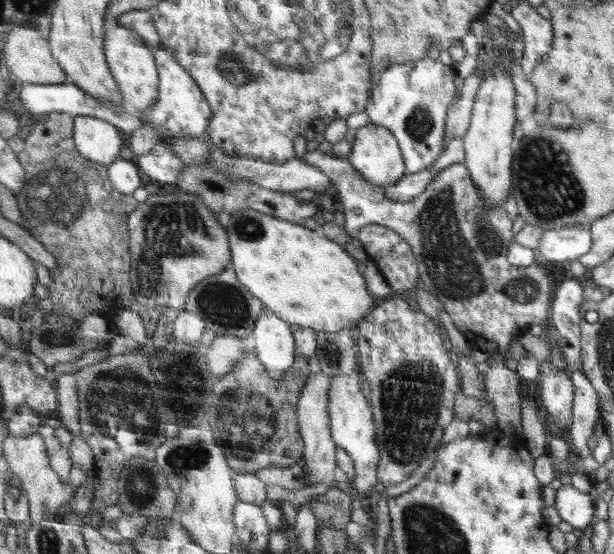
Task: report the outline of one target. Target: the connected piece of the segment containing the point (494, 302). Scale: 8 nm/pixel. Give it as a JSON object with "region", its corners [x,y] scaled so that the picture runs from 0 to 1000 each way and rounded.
{"region":[[[515,269],[511,273],[500,273],[498,280],[493,283],[493,289],[498,294],[511,298],[521,305],[526,316],[531,316],[534,327],[544,334],[544,339],[547,339],[554,363],[557,363],[557,374],[560,374],[559,383],[562,388],[562,399],[559,413],[565,428],[580,428],[581,421],[586,417],[586,412],[594,406],[619,404],[640,413],[645,421],[653,422],[653,426],[660,430],[669,444],[673,444],[673,458],[679,466],[681,486],[687,486],[687,504],[682,514],[692,522],[694,529],[704,531],[713,543],[721,547],[725,560],[730,563],[733,576],[738,579],[738,588],[759,610],[762,623],[769,630],[785,634],[785,637],[796,637],[800,643],[814,639],[819,634],[824,634],[824,623],[831,619],[831,597],[834,597],[834,605],[844,605],[847,597],[857,597],[857,594],[860,594],[860,587],[876,587],[876,583],[883,583],[883,579],[893,572],[893,558],[896,558],[896,520],[906,518],[907,511],[904,509],[904,504],[901,500],[893,504],[893,496],[886,493],[886,484],[873,473],[863,480],[866,484],[866,496],[853,496],[852,480],[840,482],[827,469],[831,440],[834,440],[839,433],[839,430],[836,430],[839,426],[834,421],[836,399],[831,392],[827,392],[827,386],[821,377],[822,372],[814,372],[805,381],[805,384],[798,383],[795,375],[787,372],[787,356],[777,341],[777,336],[772,334],[772,327],[765,319],[764,307],[756,294],[741,294],[715,307],[715,310],[707,318],[707,323],[697,330],[695,341],[691,343],[681,356],[676,356],[673,361],[663,365],[653,365],[632,359],[622,339],[612,338],[612,334],[603,334],[599,332],[599,327],[593,327],[593,323],[588,321],[588,316],[575,305],[572,294],[564,285],[555,285],[547,280],[539,282],[529,278],[521,269]]]}

